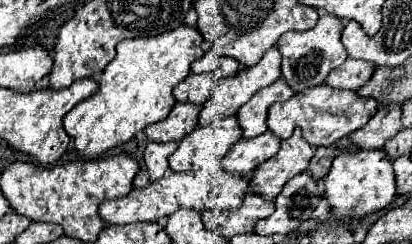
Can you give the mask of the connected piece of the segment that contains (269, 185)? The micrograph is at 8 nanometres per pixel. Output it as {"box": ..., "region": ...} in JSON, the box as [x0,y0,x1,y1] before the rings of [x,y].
{"box":[249,128,313,202],"region":[[[297,128],[291,138],[281,142],[281,150],[277,152],[277,156],[255,168],[255,172],[249,178],[251,192],[273,202],[281,188],[293,176],[307,170],[311,158],[313,148],[301,138],[301,130]]]}

